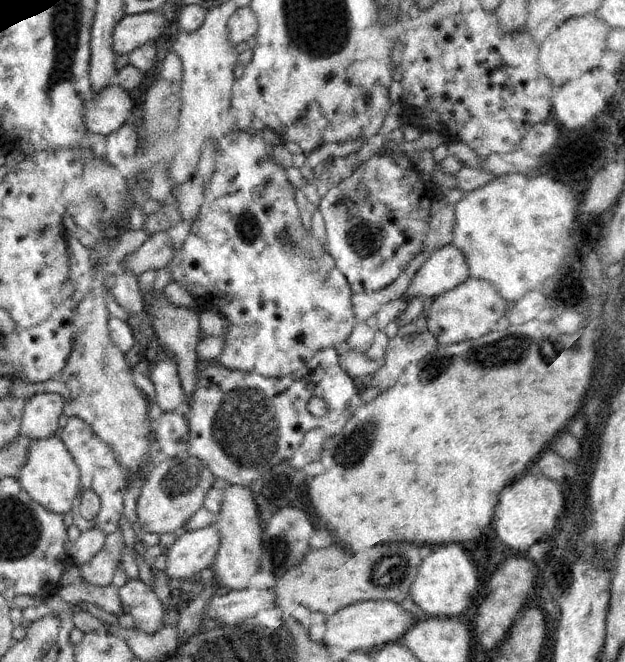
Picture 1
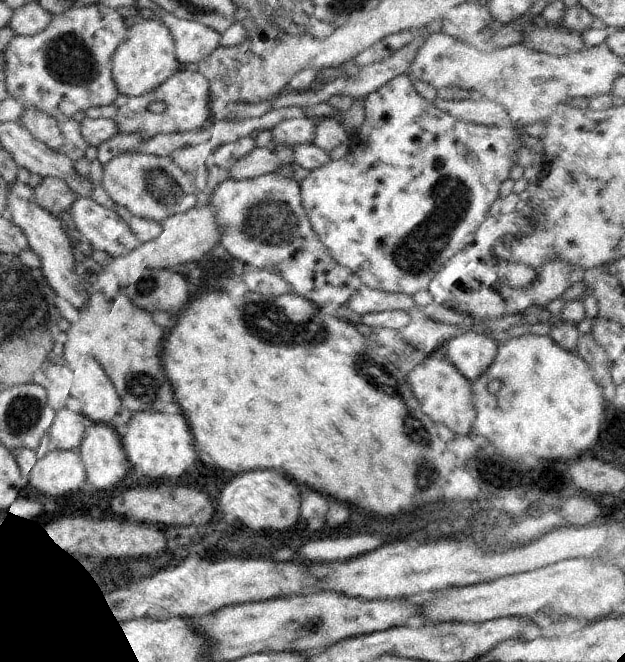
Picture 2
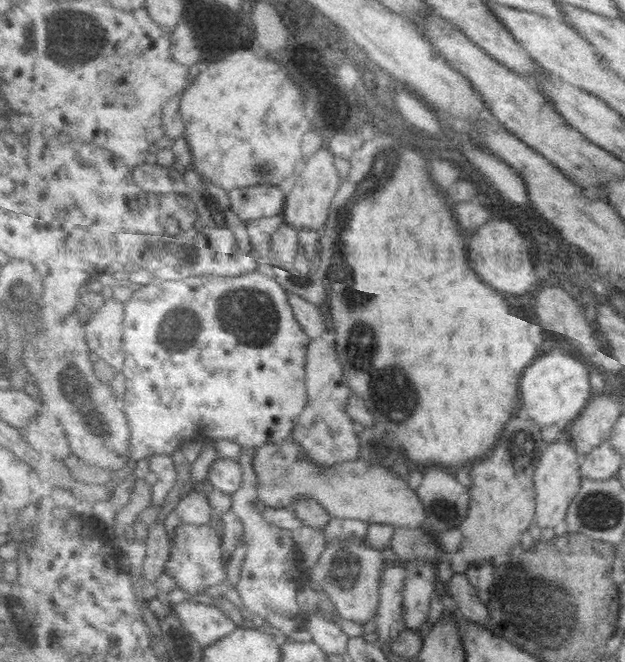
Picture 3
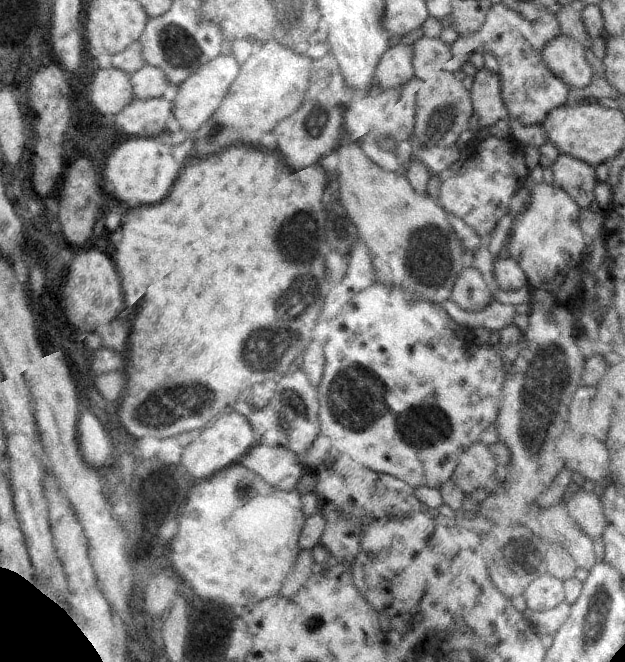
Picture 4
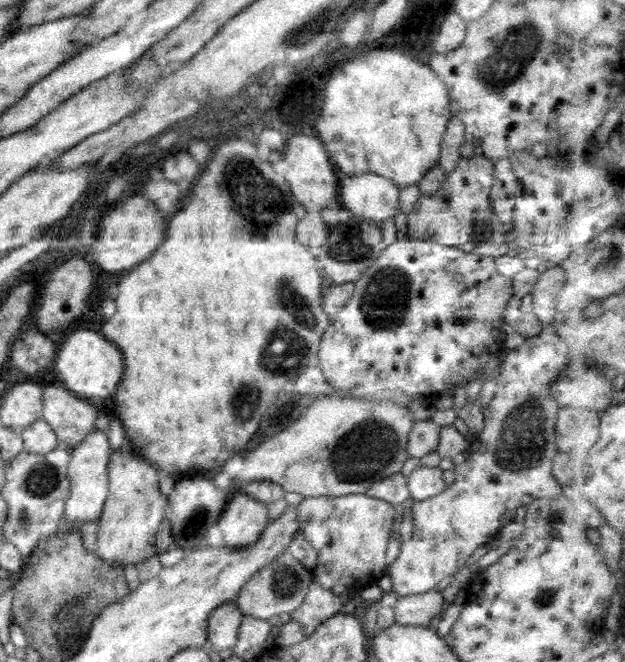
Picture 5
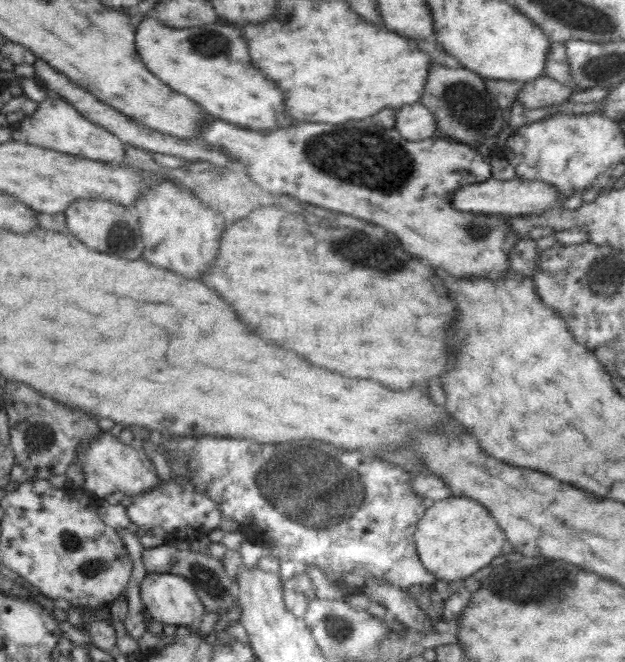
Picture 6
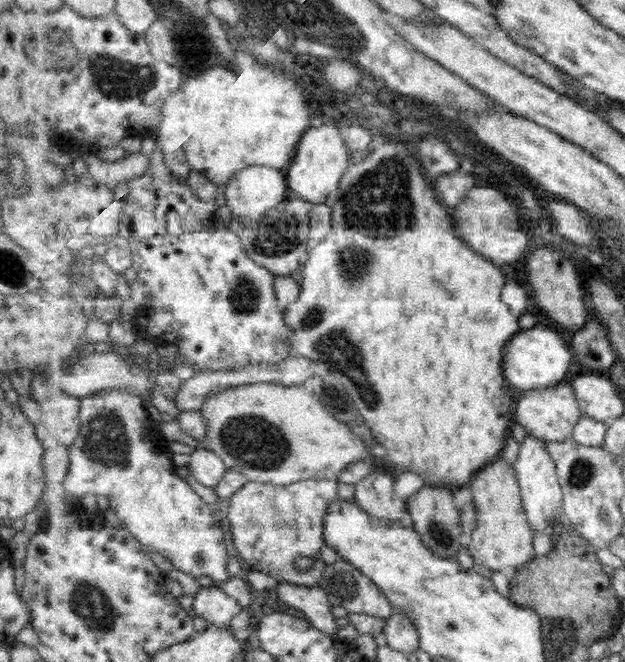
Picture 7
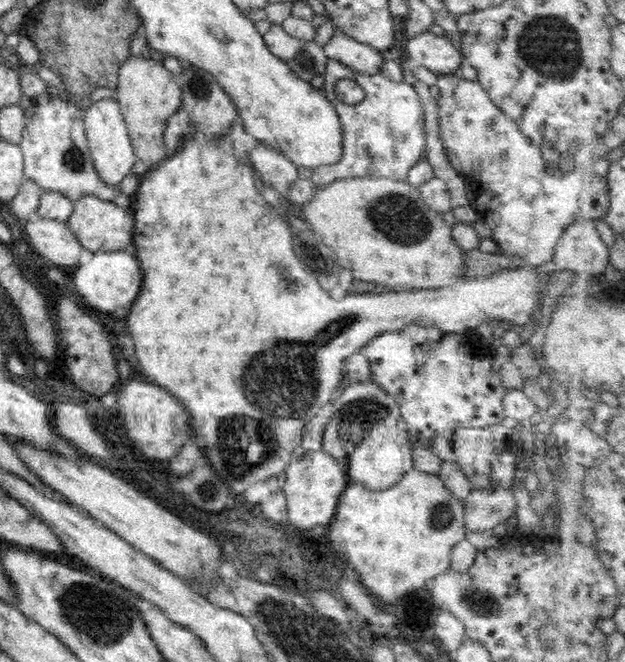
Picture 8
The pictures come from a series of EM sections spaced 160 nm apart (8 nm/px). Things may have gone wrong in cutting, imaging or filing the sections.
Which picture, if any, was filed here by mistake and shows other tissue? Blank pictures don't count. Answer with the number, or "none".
6

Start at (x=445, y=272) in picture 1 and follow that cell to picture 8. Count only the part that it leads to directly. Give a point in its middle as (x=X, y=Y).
(x=376, y=463)

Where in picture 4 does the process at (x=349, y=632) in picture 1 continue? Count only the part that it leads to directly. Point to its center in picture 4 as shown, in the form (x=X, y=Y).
(x=199, y=91)

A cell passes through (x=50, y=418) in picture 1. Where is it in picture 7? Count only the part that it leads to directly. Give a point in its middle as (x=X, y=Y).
(x=212, y=604)

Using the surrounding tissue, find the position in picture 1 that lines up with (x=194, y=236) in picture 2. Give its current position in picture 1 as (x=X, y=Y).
(x=234, y=491)

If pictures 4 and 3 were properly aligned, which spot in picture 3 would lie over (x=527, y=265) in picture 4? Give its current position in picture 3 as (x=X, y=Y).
(x=188, y=525)

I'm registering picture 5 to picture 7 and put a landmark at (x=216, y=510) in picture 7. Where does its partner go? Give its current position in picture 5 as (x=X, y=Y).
(x=416, y=519)

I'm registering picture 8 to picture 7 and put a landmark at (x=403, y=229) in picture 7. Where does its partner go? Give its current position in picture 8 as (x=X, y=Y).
(x=225, y=420)

